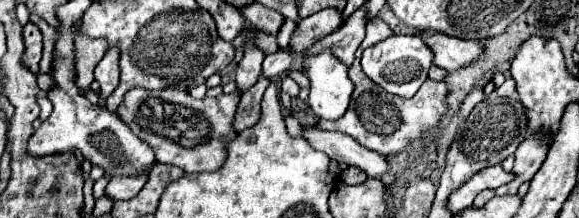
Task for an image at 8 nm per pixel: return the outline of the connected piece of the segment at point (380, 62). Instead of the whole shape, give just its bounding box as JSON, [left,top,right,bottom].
[361,35,433,97]

